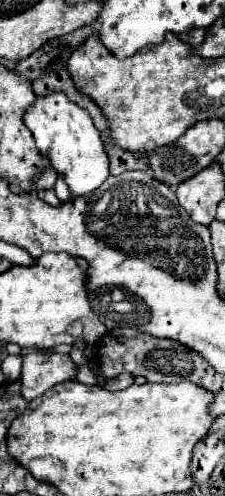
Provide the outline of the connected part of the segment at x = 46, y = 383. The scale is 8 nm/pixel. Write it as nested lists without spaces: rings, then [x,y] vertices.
[[[37,353],[23,355],[23,369],[21,369],[21,395],[31,401],[41,393],[49,391],[61,381],[75,379],[79,365],[73,363],[69,355],[51,353],[49,357],[41,357]]]

